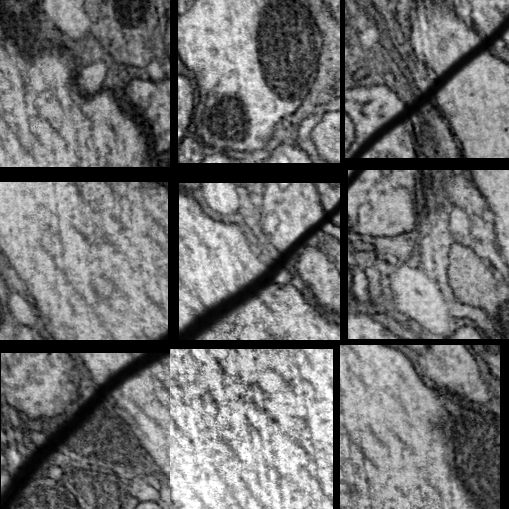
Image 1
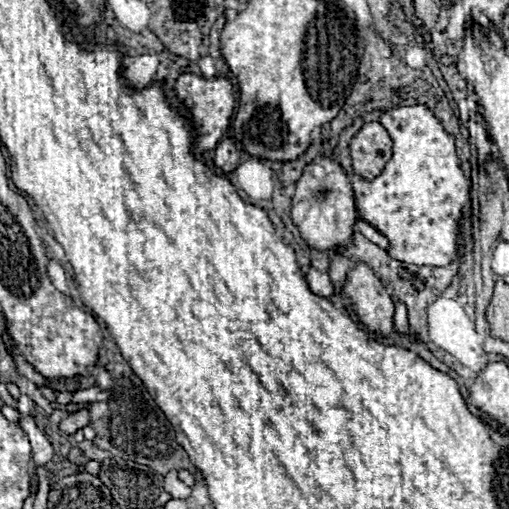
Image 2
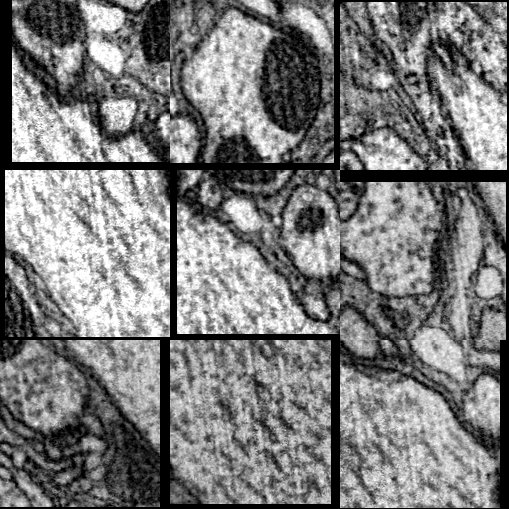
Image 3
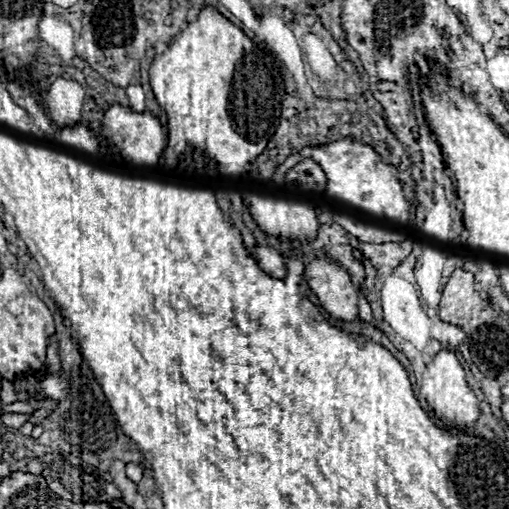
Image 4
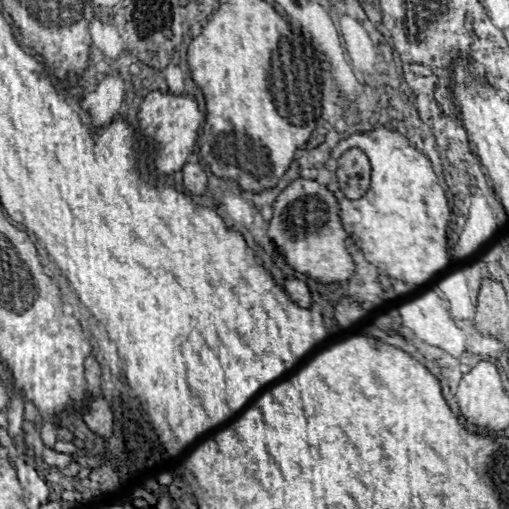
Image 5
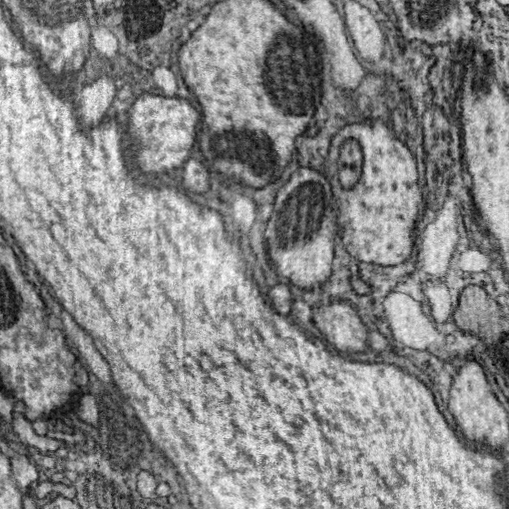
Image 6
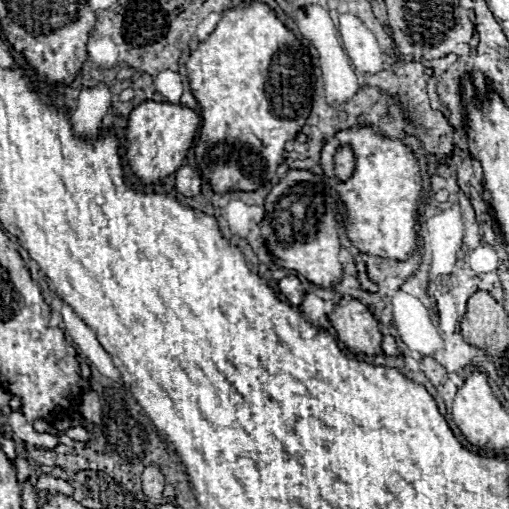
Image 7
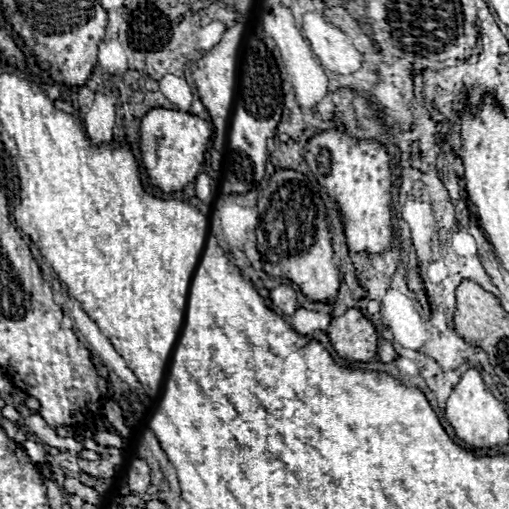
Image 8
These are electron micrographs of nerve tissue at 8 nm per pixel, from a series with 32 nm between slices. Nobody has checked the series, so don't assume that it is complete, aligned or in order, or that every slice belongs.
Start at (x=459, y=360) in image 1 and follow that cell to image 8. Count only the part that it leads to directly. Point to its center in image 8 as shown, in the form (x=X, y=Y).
(x=480, y=420)

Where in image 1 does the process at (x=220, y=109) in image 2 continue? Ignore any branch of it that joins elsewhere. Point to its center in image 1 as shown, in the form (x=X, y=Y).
(x=164, y=103)

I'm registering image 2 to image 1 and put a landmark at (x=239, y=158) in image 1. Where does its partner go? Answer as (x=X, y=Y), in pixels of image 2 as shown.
(x=276, y=163)

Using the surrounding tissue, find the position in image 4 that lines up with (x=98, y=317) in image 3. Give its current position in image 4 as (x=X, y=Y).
(x=63, y=257)

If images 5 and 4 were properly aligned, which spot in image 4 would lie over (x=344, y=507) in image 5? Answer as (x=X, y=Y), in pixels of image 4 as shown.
(x=307, y=503)

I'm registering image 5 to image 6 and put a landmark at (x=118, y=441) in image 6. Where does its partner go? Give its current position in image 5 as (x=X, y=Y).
(x=137, y=460)

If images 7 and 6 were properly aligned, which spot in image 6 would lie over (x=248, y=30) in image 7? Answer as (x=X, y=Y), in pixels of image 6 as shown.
(x=241, y=24)

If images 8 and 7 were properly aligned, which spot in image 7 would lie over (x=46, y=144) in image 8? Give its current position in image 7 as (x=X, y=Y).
(x=30, y=148)

